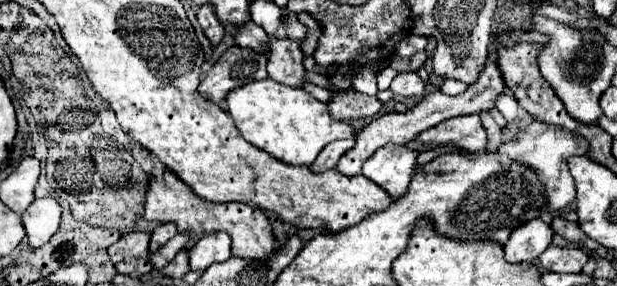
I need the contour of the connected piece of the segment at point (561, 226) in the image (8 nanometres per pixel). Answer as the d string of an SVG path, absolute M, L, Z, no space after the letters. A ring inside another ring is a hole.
M555 217L551 227L553 227L553 231L557 231L557 233L565 235L569 241L573 241L573 243L577 243L577 245L581 245L581 247L585 247L585 249L597 251L597 249L601 247L601 245L597 245L595 241L587 239L587 235L581 231L581 227L579 227L579 223L577 223L577 221L567 221L567 219Z

